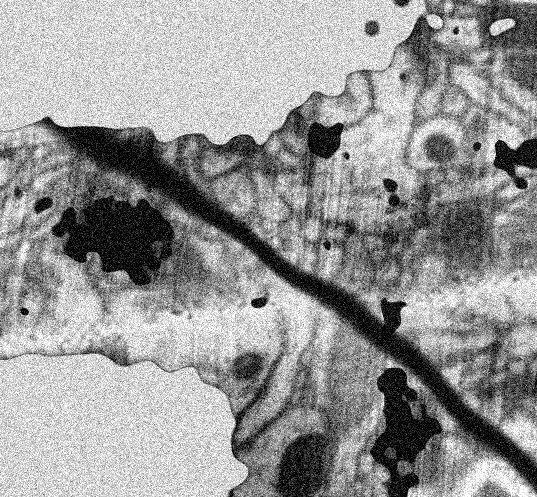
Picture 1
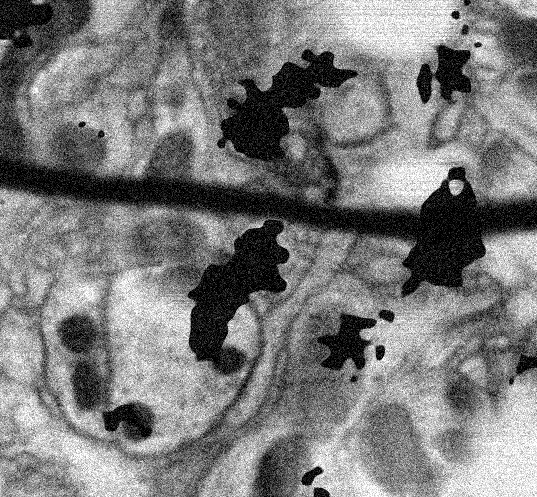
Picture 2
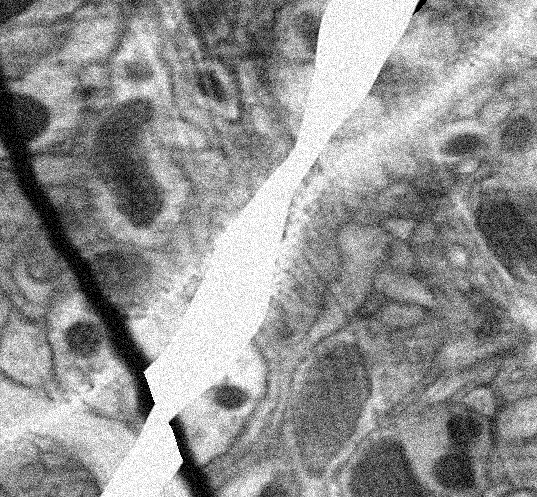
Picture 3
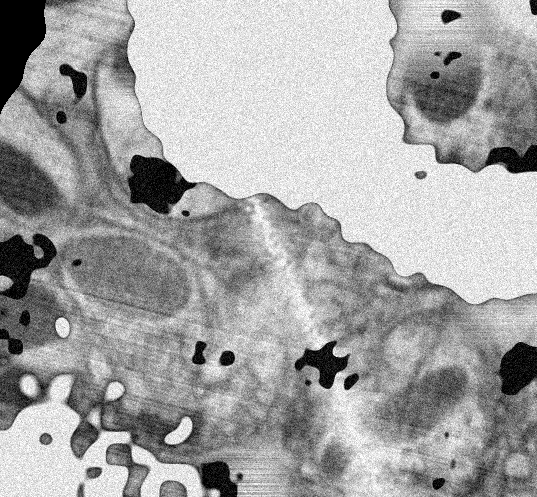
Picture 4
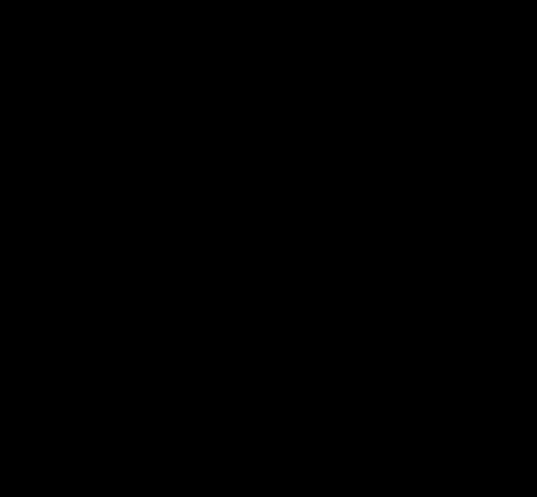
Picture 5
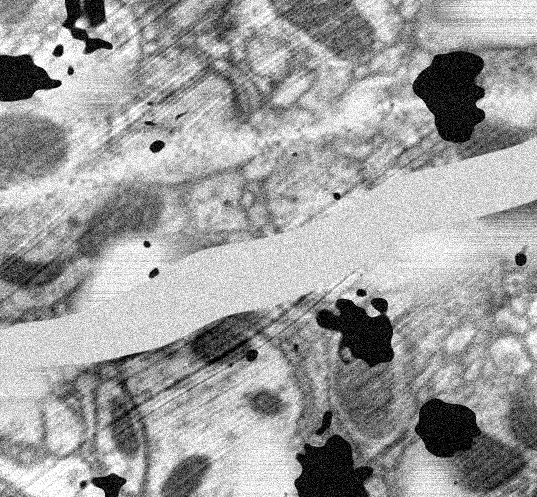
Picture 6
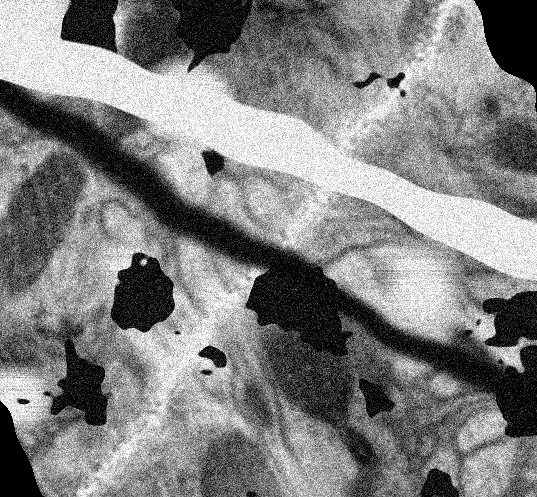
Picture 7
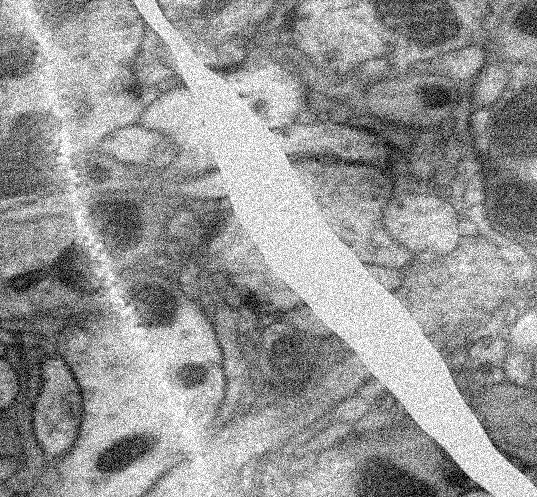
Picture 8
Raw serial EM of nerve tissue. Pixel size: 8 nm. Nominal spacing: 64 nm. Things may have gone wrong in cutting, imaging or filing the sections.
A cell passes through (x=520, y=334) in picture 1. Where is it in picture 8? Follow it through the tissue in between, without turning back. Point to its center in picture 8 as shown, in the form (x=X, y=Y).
(x=530, y=331)

